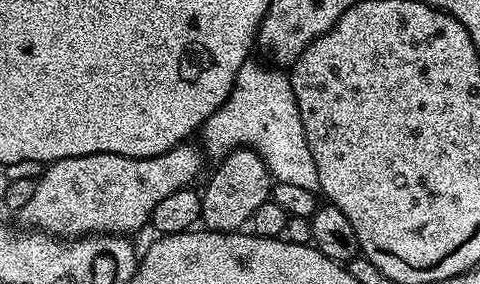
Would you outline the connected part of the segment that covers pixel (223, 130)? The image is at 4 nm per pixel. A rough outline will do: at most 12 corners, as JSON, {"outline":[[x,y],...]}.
{"outline":[[241,65],[203,124],[221,161],[249,147],[275,183],[318,192],[290,78]]}

